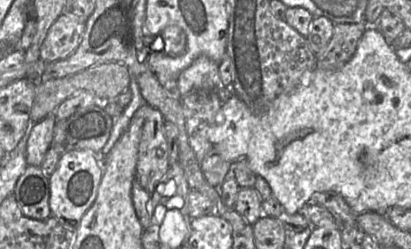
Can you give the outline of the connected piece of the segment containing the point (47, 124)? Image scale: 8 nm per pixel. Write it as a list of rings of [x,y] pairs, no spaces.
[[[54,111],[40,120],[30,132],[26,146],[27,165],[40,167],[51,147],[56,117]]]

